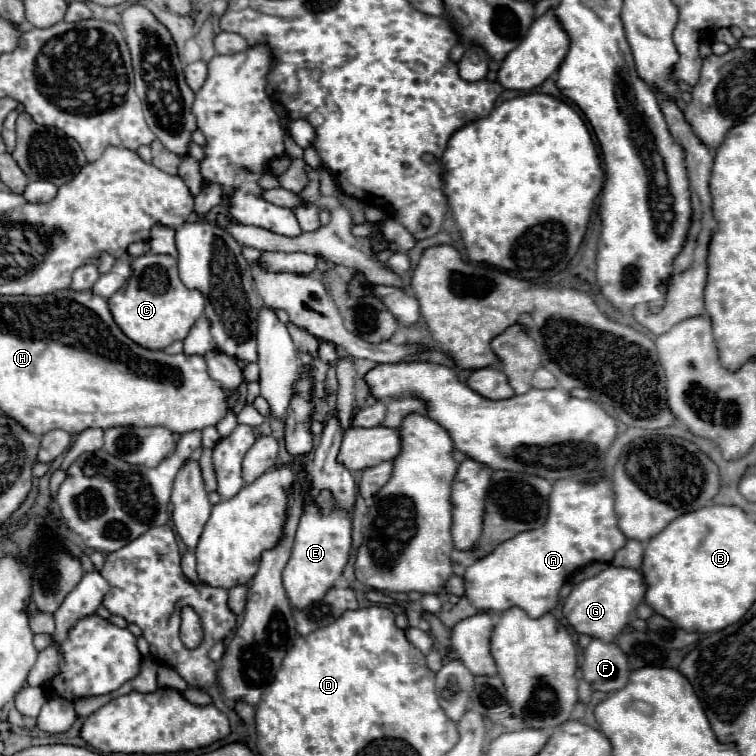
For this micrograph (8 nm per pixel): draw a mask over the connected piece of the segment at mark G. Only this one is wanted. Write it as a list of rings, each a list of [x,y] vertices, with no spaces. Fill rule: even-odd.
[[[610,564],[606,570],[574,586],[574,590],[568,594],[562,606],[562,614],[576,632],[600,640],[614,640],[628,624],[634,608],[644,600],[644,594],[646,594],[646,582],[640,570],[620,568]]]

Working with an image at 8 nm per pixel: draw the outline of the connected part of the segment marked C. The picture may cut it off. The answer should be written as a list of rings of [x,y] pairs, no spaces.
[[[142,254],[132,260],[132,276],[128,286],[118,290],[110,300],[110,312],[116,324],[136,344],[144,348],[166,348],[174,340],[184,340],[192,324],[204,314],[204,296],[190,290],[178,278],[178,260],[168,254]]]

